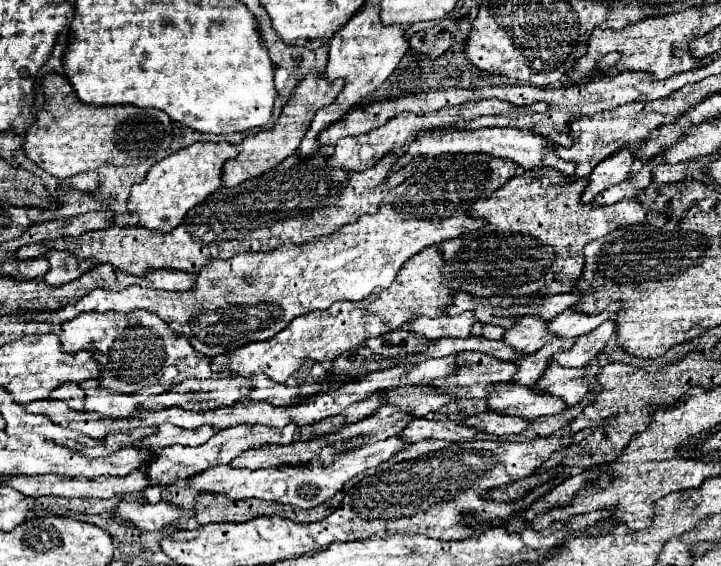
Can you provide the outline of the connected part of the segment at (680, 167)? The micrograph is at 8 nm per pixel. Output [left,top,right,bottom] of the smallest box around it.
[652,163,688,183]

